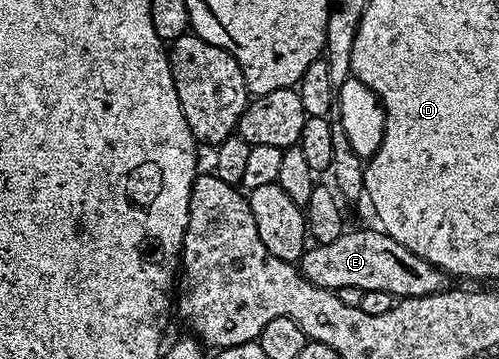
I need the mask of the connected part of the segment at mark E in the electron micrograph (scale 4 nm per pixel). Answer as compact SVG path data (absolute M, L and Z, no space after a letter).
M380 228L353 229L341 233L332 243L314 244L301 256L301 274L315 287L338 290L343 287L359 287L367 291L387 291L394 298L430 297L450 288L450 278L441 269L436 269L427 259L407 251L403 243L391 239Z

